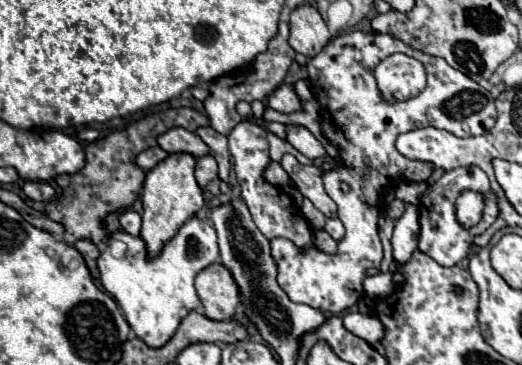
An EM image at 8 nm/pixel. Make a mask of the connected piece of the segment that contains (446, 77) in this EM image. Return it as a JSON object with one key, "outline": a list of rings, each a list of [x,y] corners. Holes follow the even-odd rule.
{"outline":[[[349,31],[343,35],[337,35],[335,39],[331,39],[323,51],[313,57],[307,63],[307,71],[309,71],[309,81],[315,89],[315,97],[319,101],[321,107],[321,125],[323,125],[323,133],[331,143],[337,143],[341,147],[341,159],[345,161],[341,167],[335,167],[327,173],[323,173],[323,183],[325,183],[325,191],[327,195],[337,203],[339,207],[339,219],[345,225],[345,237],[339,241],[339,251],[335,255],[327,255],[323,251],[319,251],[317,247],[311,247],[303,253],[303,249],[297,249],[297,245],[293,245],[287,239],[273,239],[271,241],[271,255],[277,263],[277,283],[279,287],[289,295],[289,299],[293,299],[295,303],[303,303],[309,305],[313,309],[319,309],[323,313],[329,315],[341,315],[341,311],[353,307],[359,297],[363,297],[363,279],[365,279],[365,269],[375,267],[379,269],[379,263],[383,259],[383,245],[379,239],[379,227],[377,227],[377,217],[379,217],[379,209],[383,207],[383,191],[393,187],[395,181],[409,179],[409,181],[427,181],[433,173],[433,165],[431,163],[423,163],[423,161],[411,161],[405,159],[397,149],[395,149],[395,139],[399,133],[407,133],[415,127],[421,125],[431,125],[437,129],[447,129],[449,133],[457,135],[457,137],[471,137],[471,135],[483,135],[485,131],[489,131],[495,125],[497,119],[497,109],[495,109],[495,99],[491,97],[491,93],[487,89],[483,89],[479,83],[475,83],[473,79],[469,79],[465,73],[453,69],[449,63],[445,63],[445,59],[441,57],[433,57],[427,55],[423,51],[417,51],[405,43],[401,43],[399,39],[391,37],[391,35],[383,35],[383,33],[365,33],[365,31]],[[393,53],[405,53],[409,57],[419,59],[425,65],[427,71],[427,87],[423,93],[419,93],[415,99],[409,101],[401,101],[401,103],[387,103],[383,101],[383,97],[379,95],[375,77],[373,77],[373,69],[377,67],[377,63]],[[353,143],[357,145],[357,151],[347,155],[347,147]],[[339,183],[347,183],[349,185],[349,193],[343,193]]]}

